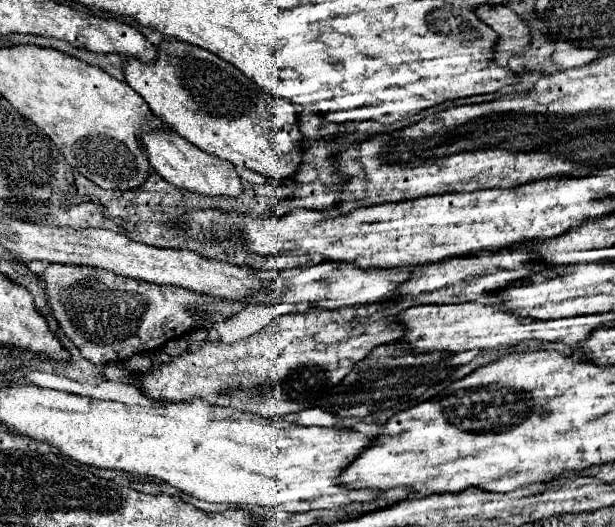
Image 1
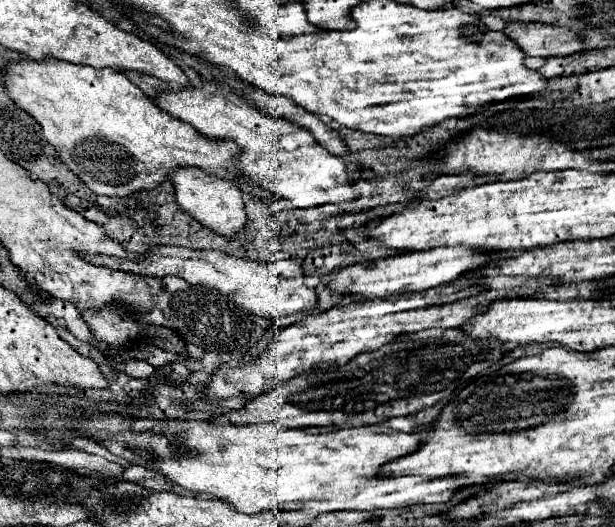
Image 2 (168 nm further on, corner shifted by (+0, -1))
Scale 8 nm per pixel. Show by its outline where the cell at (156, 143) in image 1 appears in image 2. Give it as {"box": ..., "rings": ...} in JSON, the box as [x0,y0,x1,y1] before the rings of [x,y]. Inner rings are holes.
{"box":[170,167,246,237],"rings":[[[174,167],[174,171],[170,173],[170,181],[174,185],[178,205],[206,227],[212,227],[212,231],[228,237],[240,231],[242,223],[246,223],[242,191],[234,181],[212,177],[200,167]]]}

